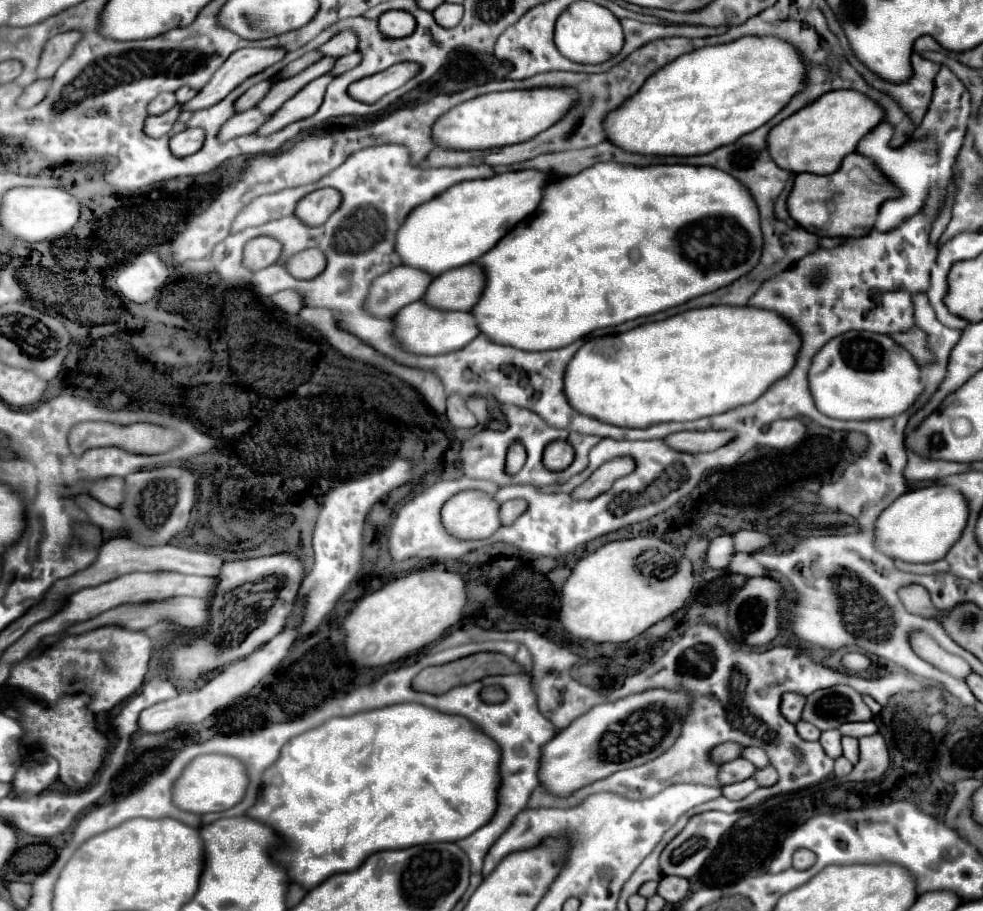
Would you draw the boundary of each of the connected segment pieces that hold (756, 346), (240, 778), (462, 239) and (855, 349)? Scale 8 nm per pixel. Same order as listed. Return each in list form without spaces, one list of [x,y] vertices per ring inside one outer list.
[[[727,305],[691,309],[663,321],[645,323],[615,337],[585,341],[565,367],[563,393],[575,411],[617,427],[695,421],[755,401],[773,381],[791,371],[799,345],[797,331],[773,311]]]
[[[201,755],[193,759],[181,773],[181,777],[173,785],[173,803],[189,813],[213,813],[213,811],[227,811],[237,805],[247,789],[247,775],[245,767],[227,755]]]
[[[507,171],[489,179],[457,183],[435,195],[425,205],[415,207],[395,235],[395,251],[403,265],[421,269],[429,275],[473,263],[519,221],[539,205],[539,189],[549,181],[539,171]]]
[[[849,331],[829,339],[809,367],[809,389],[815,407],[833,419],[883,419],[905,411],[921,393],[919,367],[911,355],[887,335]]]

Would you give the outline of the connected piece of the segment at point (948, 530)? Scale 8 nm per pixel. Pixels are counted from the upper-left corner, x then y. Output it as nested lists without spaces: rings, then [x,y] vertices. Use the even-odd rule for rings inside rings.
[[[931,485],[897,497],[875,521],[875,549],[907,563],[931,563],[951,549],[967,523],[967,501],[957,489]]]

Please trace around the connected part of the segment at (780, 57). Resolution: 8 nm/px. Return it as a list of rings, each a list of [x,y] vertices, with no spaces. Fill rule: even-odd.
[[[743,37],[725,45],[711,45],[711,47],[703,47],[697,51],[691,51],[683,57],[677,57],[675,61],[671,61],[669,65],[661,67],[657,73],[653,73],[643,87],[639,89],[639,93],[635,93],[635,97],[627,97],[617,109],[609,111],[603,119],[603,131],[609,143],[613,143],[615,147],[629,151],[629,153],[639,153],[639,155],[703,155],[709,153],[711,149],[717,149],[719,145],[729,145],[731,141],[737,141],[743,133],[751,133],[753,129],[765,125],[771,117],[775,117],[787,103],[789,99],[799,91],[799,85],[803,85],[803,73],[801,73],[801,65],[799,65],[799,57],[795,57],[795,49],[791,49],[789,45],[783,45],[783,41],[775,41],[771,37]]]

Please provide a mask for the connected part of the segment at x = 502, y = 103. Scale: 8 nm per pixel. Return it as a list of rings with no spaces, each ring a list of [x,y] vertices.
[[[527,89],[527,91],[503,91],[503,93],[487,93],[475,99],[469,99],[461,105],[451,107],[447,113],[437,117],[431,127],[431,137],[437,147],[453,149],[453,151],[473,151],[473,149],[493,149],[503,145],[513,145],[519,141],[529,141],[537,133],[551,127],[551,121],[559,121],[559,117],[571,105],[571,93],[563,93],[561,89]]]

